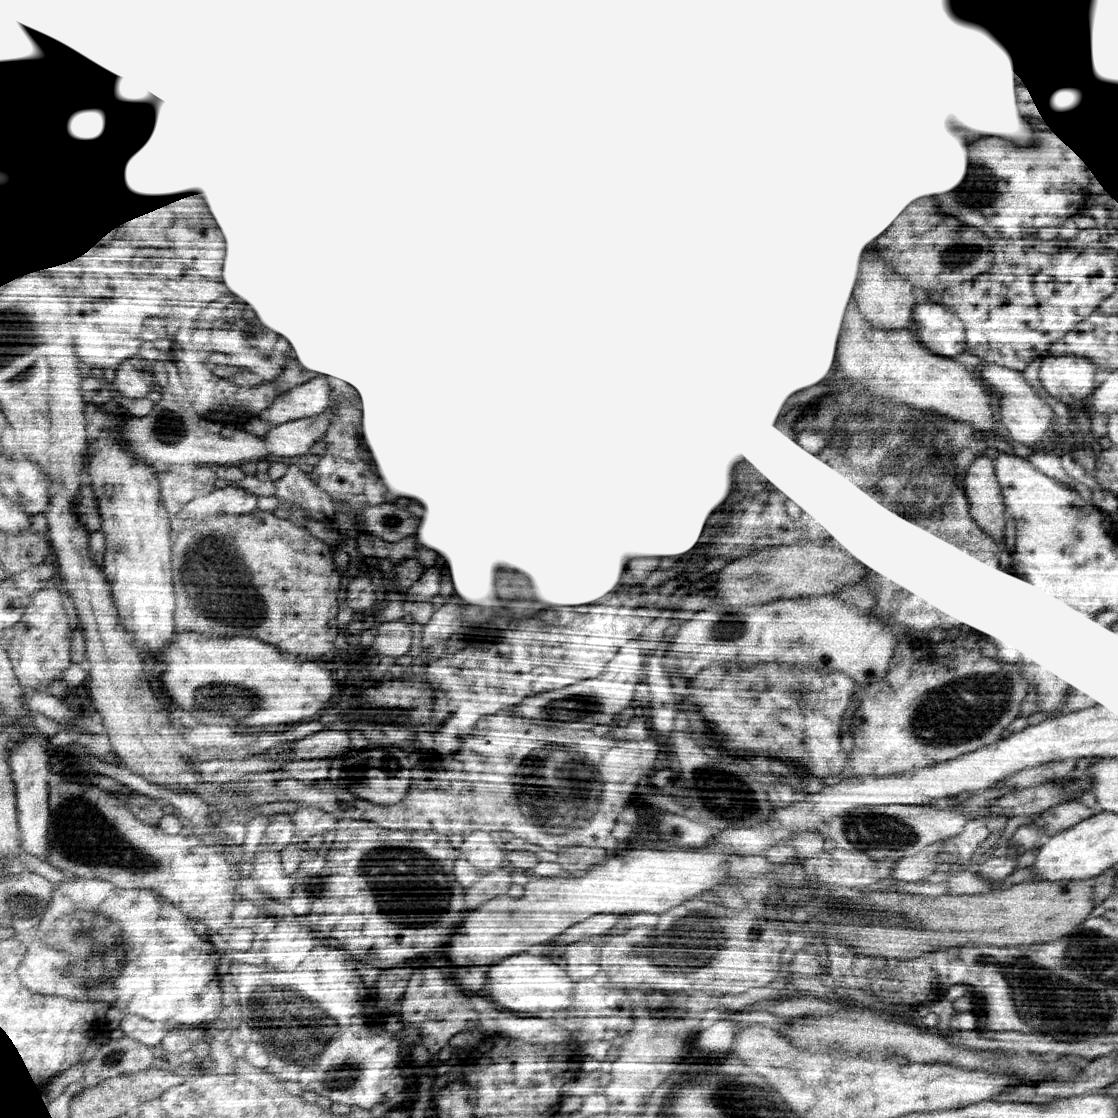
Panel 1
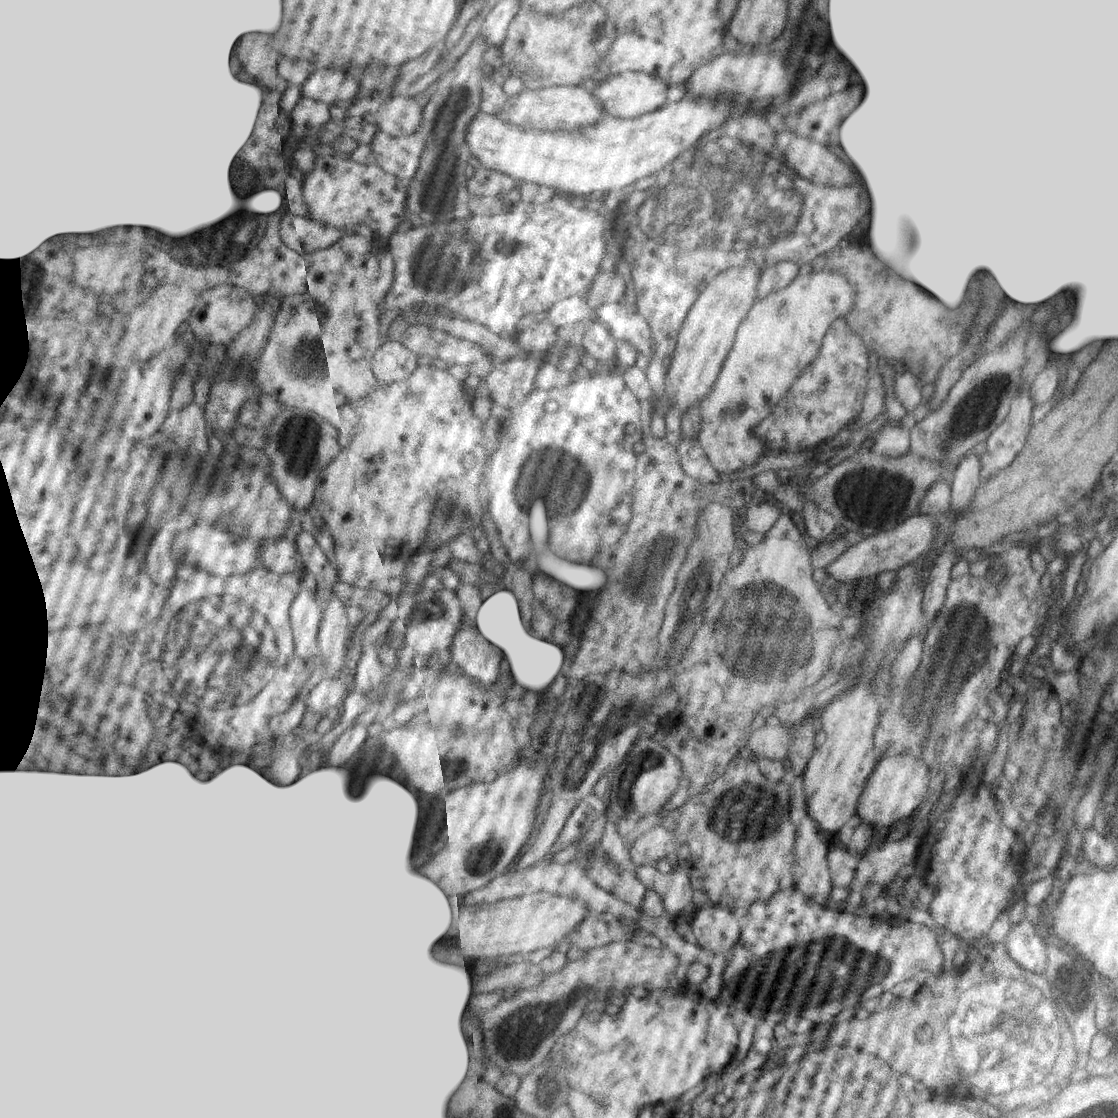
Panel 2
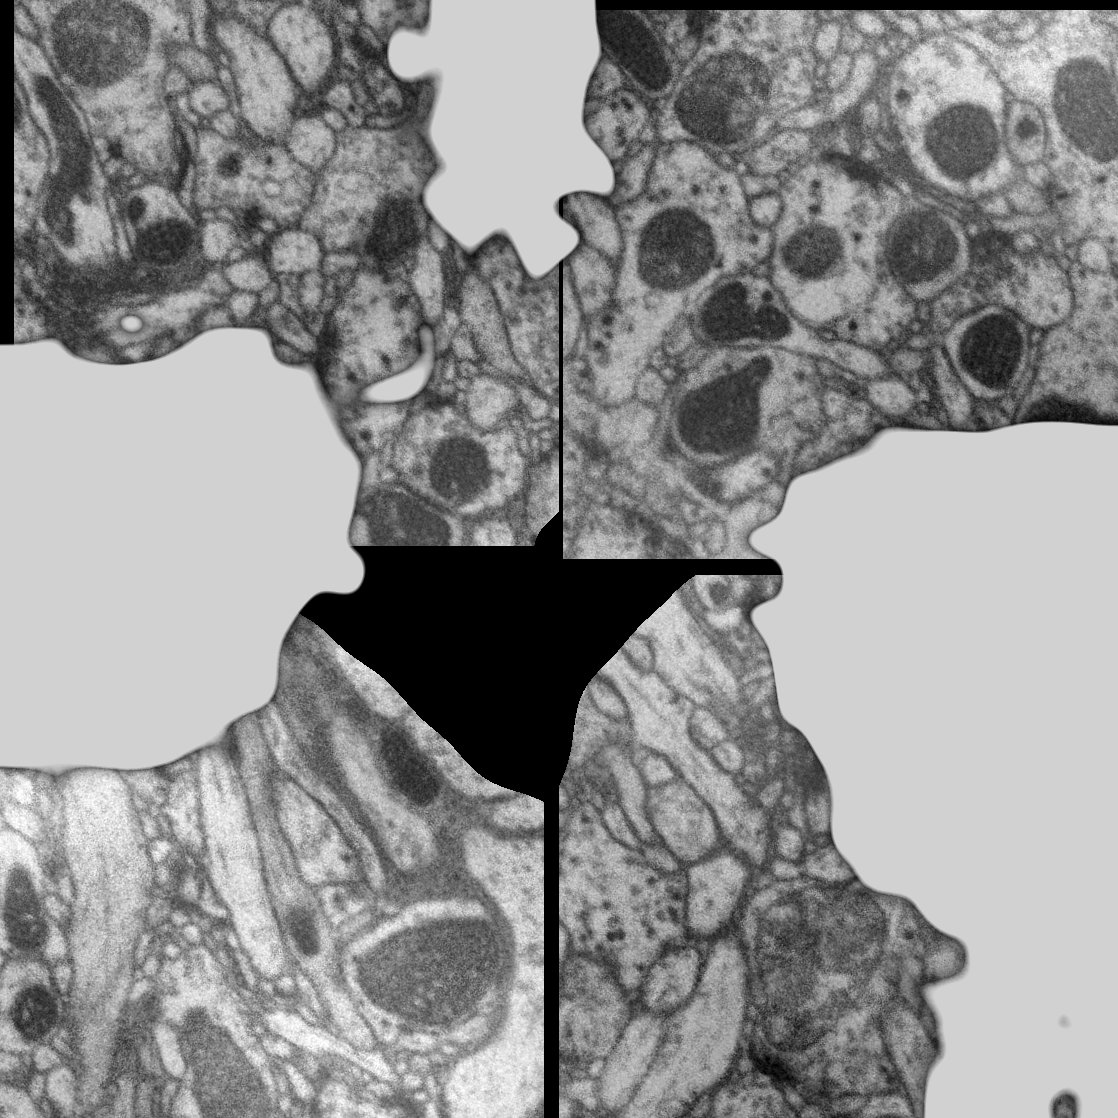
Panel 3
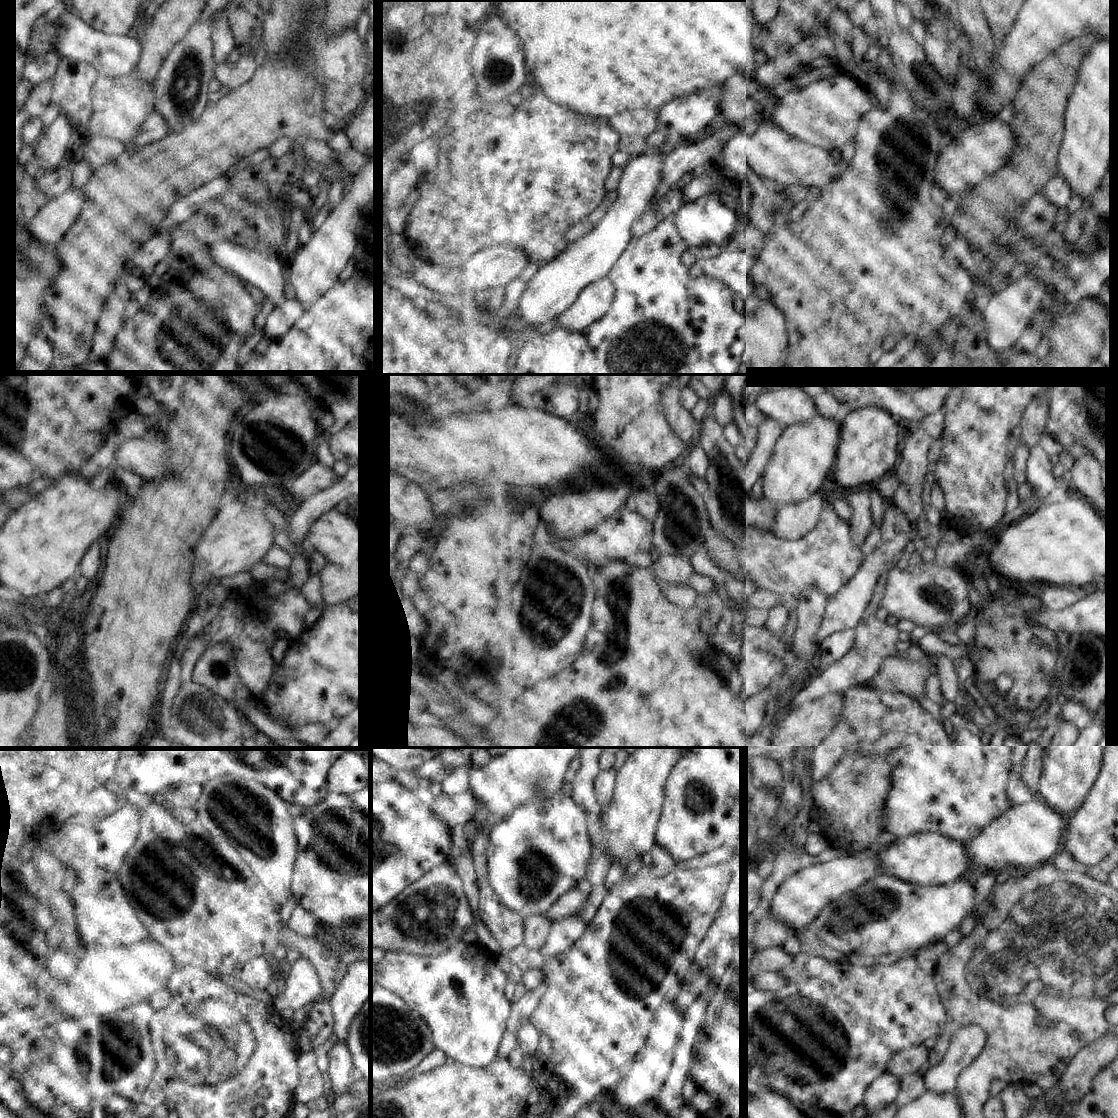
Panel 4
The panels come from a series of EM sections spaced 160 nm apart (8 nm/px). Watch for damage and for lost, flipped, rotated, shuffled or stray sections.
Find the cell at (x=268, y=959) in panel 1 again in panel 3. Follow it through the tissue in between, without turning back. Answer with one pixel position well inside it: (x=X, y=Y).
(x=294, y=250)

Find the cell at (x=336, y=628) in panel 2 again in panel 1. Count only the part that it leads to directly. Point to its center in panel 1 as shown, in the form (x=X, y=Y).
(x=293, y=441)

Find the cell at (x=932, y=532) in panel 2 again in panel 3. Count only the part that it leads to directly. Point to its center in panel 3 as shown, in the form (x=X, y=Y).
(x=62, y=1091)

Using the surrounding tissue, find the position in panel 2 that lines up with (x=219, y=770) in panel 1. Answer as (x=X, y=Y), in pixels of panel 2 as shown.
(x=540, y=891)

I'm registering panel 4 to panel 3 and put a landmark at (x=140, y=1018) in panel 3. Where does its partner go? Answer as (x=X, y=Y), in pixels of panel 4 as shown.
(x=193, y=206)

